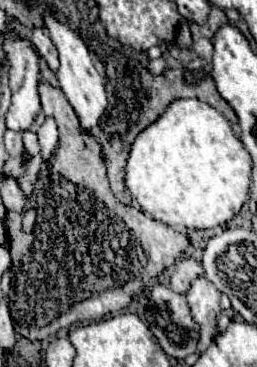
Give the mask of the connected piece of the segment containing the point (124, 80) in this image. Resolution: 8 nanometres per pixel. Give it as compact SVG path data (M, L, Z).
M99 38L87 40L87 46L95 54L99 54L99 58L103 62L103 68L105 68L105 76L107 76L109 104L107 104L107 110L105 110L103 120L101 120L99 142L103 144L103 154L107 154L107 158L109 158L111 190L123 204L131 204L131 194L129 194L129 190L125 186L125 164L127 164L127 158L129 158L131 144L135 142L135 138L149 124L153 124L165 112L165 108L173 100L179 100L179 98L199 98L201 102L207 102L209 106L219 110L231 124L237 124L237 114L235 114L235 110L231 110L231 106L215 90L215 82L211 78L211 66L205 60L197 58L197 60L193 60L189 64L189 68L167 70L167 74L153 76L153 74L147 72L145 66L139 64L139 60L121 56L117 50L109 48Z

